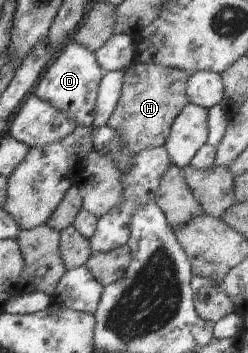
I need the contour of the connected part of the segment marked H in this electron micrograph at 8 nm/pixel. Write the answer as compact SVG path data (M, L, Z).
M135 60L125 69L117 108L107 122L109 128L121 134L125 152L135 155L147 148L164 146L173 121L185 105L191 103L186 91L189 76L189 72L181 69L141 64Z

